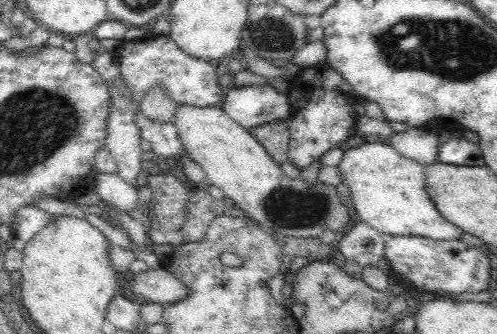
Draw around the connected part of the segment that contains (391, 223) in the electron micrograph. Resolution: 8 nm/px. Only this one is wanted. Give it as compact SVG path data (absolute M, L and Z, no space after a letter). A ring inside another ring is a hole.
M365 142L343 152L336 165L339 170L339 182L350 192L354 204L355 216L379 232L395 235L425 236L433 240L458 239L463 234L460 228L447 222L435 208L426 191L425 167L417 161L402 156L390 144Z

